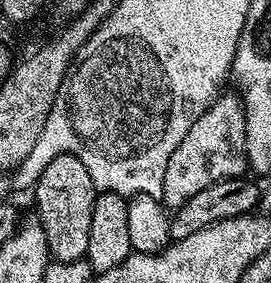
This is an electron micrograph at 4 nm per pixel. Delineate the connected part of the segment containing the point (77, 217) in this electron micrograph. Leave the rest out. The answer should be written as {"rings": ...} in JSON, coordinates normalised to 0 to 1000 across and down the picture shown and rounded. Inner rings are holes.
{"rings":[[[203,548],[188,576],[144,618],[129,657],[137,678],[133,777],[173,830],[173,873],[192,919],[218,929],[269,929],[314,919],[321,855],[336,834],[336,746],[351,746],[362,668],[336,647],[321,590],[277,548]]]}

